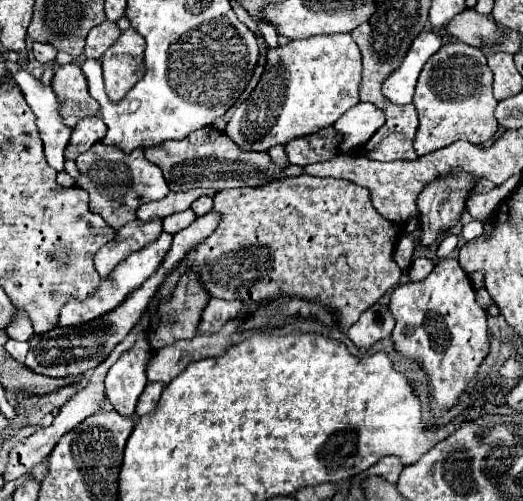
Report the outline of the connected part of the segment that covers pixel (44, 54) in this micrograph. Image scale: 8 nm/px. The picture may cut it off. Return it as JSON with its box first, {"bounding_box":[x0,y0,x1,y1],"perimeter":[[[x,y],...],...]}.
{"bounding_box":[33,42,57,64],"perimeter":[[[35,42],[35,44],[33,44],[33,56],[35,56],[35,60],[39,60],[39,62],[47,64],[47,62],[53,62],[53,60],[55,60],[57,50],[55,50],[53,46],[49,46],[49,44]]]}

